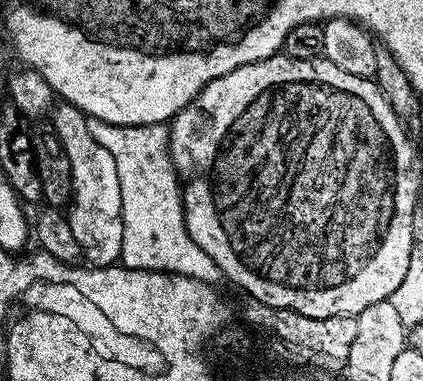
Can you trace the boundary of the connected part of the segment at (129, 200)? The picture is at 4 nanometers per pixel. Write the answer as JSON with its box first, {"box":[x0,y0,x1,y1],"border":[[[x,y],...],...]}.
{"box":[89,119,221,285],"border":[[[89,119],[94,142],[114,154],[118,186],[122,186],[122,250],[125,268],[147,272],[173,272],[198,282],[215,285],[221,279],[214,258],[210,258],[186,230],[182,181],[168,152],[167,123],[111,124]]]}

